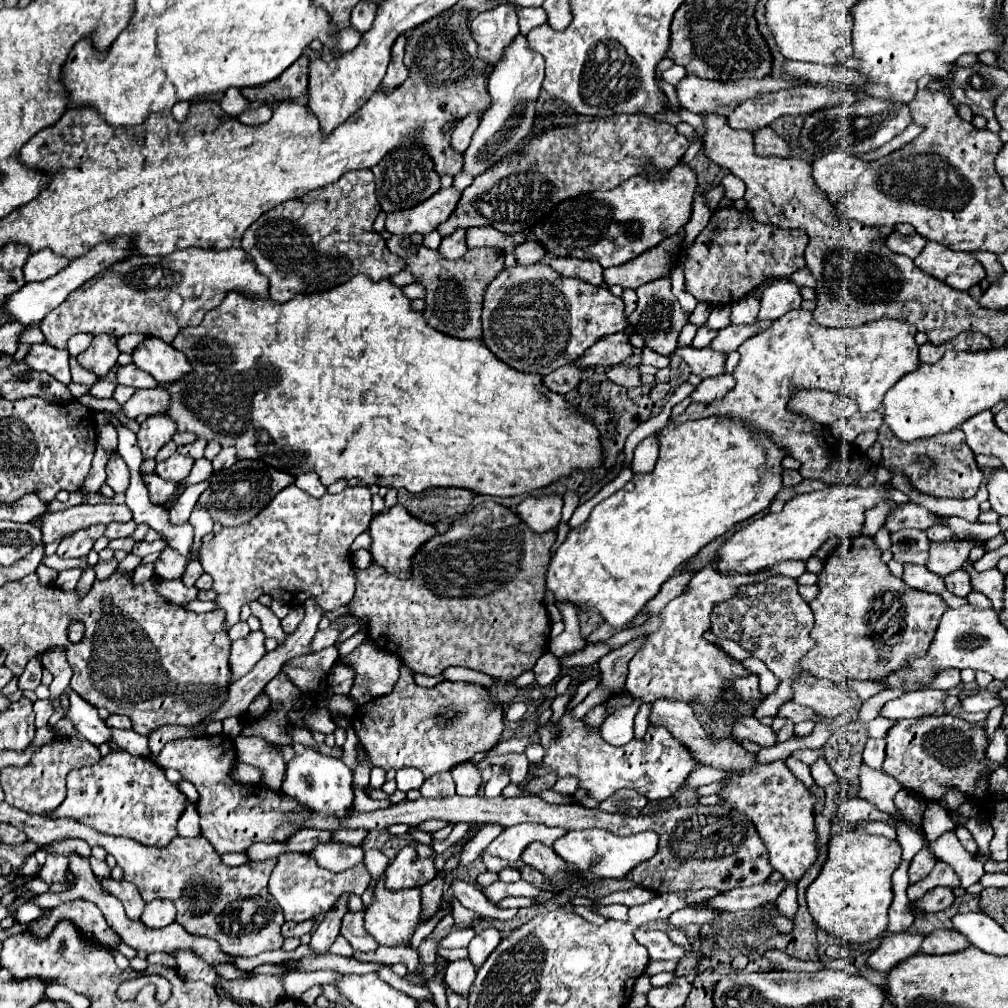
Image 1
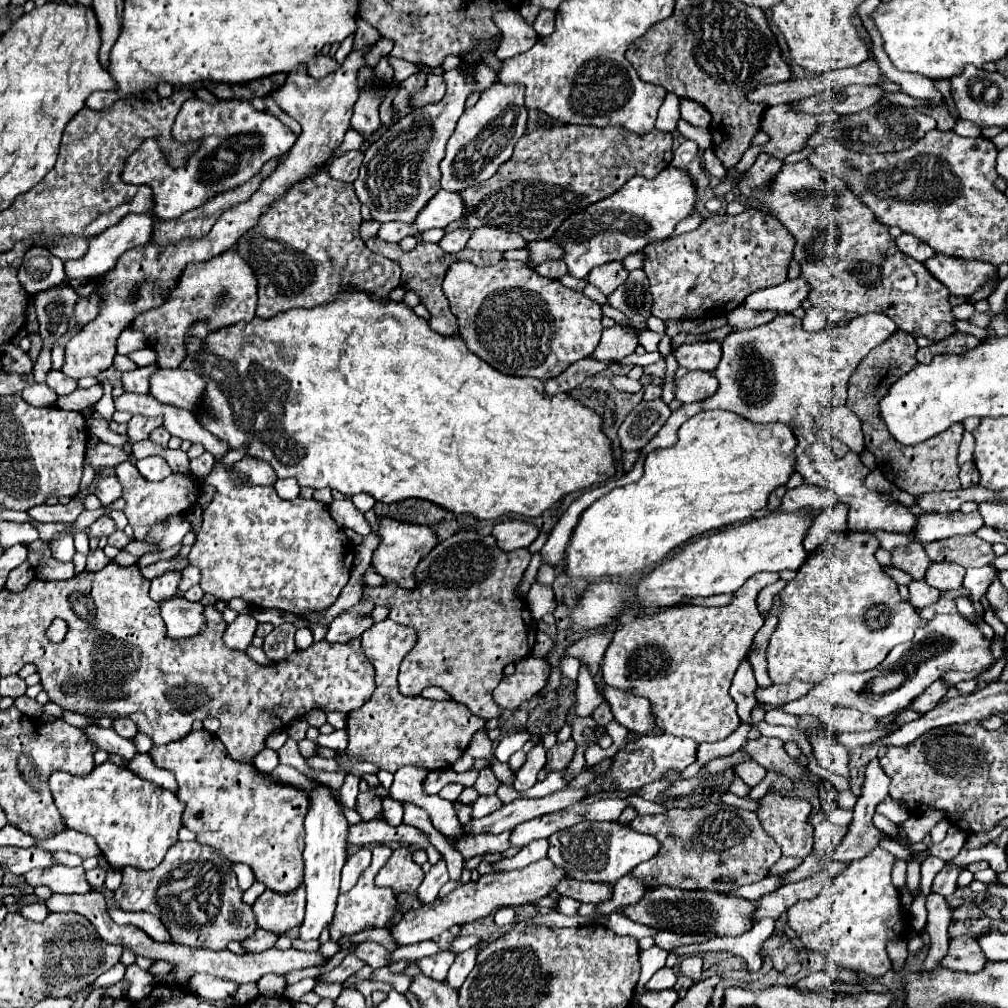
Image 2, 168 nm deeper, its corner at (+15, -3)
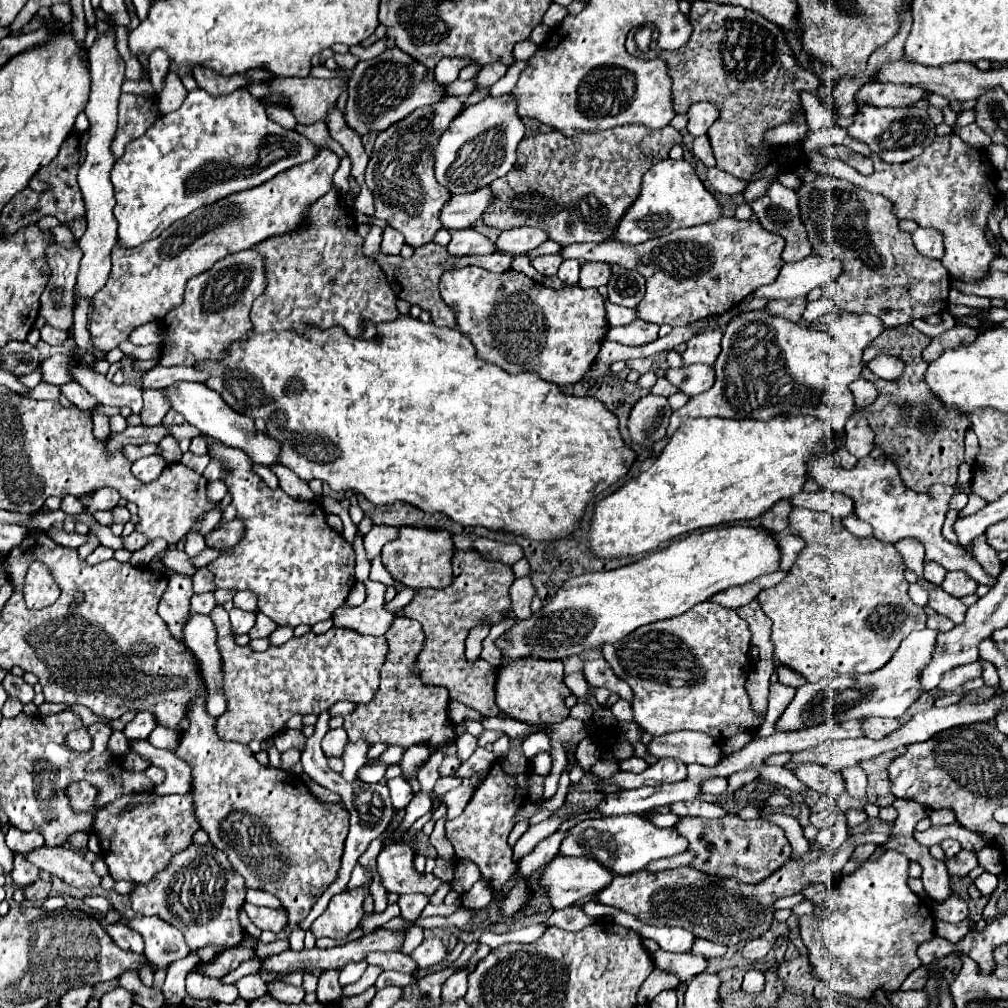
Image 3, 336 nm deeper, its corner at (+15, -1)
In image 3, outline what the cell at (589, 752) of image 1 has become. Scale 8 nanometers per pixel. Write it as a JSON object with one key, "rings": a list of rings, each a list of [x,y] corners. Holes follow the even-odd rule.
{"rings":[[[677,731],[661,737],[653,737],[647,745],[649,755],[653,757],[673,757],[683,763],[701,763],[701,765],[717,765],[717,757],[721,757],[721,745],[713,741],[705,733],[697,731]]]}

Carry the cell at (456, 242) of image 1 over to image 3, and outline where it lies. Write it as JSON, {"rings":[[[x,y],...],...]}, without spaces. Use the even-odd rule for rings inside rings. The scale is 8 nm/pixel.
{"rings":[[[459,229],[453,233],[451,243],[447,245],[451,255],[487,255],[495,251],[495,245],[475,229]]]}

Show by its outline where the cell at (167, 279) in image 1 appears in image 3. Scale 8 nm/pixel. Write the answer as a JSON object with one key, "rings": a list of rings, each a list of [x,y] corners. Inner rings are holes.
{"rings":[[[253,249],[231,253],[229,257],[217,261],[217,265],[213,265],[209,271],[191,277],[187,281],[185,301],[163,317],[167,327],[159,363],[173,367],[193,365],[195,361],[203,359],[221,359],[223,349],[227,349],[229,343],[249,337],[249,331],[253,329],[249,311],[265,287],[263,257]]]}

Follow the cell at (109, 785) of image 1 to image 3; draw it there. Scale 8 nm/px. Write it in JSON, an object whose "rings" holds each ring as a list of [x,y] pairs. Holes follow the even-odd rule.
{"rings":[[[75,781],[65,789],[69,805],[73,811],[95,811],[93,831],[99,835],[101,857],[109,867],[109,875],[115,881],[133,881],[145,883],[153,879],[173,853],[187,849],[191,835],[199,829],[193,813],[193,799],[187,795],[155,795],[153,791],[141,791],[131,795],[121,795],[105,807],[97,807],[97,787],[87,781]],[[131,805],[131,807],[129,807]],[[141,877],[141,879],[139,879]]]}

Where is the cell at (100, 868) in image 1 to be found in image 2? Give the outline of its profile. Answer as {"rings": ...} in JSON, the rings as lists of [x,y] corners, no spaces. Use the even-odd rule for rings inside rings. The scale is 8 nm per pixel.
{"rings":[[[95,867],[91,871],[86,871],[86,879],[93,888],[102,887],[106,877],[107,869],[103,869],[103,867]]]}

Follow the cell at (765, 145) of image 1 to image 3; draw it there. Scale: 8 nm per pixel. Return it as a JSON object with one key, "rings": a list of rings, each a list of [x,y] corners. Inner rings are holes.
{"rings":[[[773,181],[767,187],[767,193],[759,199],[753,199],[751,209],[757,221],[771,233],[781,235],[787,245],[783,251],[783,261],[801,261],[811,255],[811,245],[807,241],[805,225],[801,225],[799,209],[797,209],[797,195],[793,189]]]}

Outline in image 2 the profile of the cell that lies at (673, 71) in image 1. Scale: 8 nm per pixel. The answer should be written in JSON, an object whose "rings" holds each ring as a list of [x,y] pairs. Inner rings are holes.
{"rings":[[[667,93],[663,105],[659,109],[655,127],[663,129],[663,131],[675,131],[677,121],[679,121],[679,97],[675,93]]]}

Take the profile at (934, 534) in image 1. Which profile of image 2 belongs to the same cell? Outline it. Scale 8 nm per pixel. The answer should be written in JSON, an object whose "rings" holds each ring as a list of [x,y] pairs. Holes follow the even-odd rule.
{"rings":[[[955,535],[943,541],[931,541],[923,545],[933,561],[959,563],[965,569],[983,567],[995,561],[991,545],[977,535]]]}

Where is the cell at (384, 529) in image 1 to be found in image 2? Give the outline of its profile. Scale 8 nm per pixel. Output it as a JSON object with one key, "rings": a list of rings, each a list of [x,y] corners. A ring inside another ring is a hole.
{"rings":[[[381,519],[377,533],[381,537],[381,543],[379,543],[377,551],[373,553],[373,569],[387,581],[393,581],[403,589],[413,589],[417,585],[417,581],[413,579],[413,571],[415,571],[417,563],[439,543],[435,531],[431,527],[423,527],[423,525],[399,523],[395,519]]]}

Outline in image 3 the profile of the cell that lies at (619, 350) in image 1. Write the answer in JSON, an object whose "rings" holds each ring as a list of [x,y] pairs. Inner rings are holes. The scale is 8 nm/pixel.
{"rings":[[[637,319],[633,323],[629,323],[629,325],[623,325],[623,327],[609,327],[605,339],[607,341],[617,341],[621,345],[635,347],[635,345],[645,345],[645,343],[655,341],[657,333],[659,333],[657,325]]]}

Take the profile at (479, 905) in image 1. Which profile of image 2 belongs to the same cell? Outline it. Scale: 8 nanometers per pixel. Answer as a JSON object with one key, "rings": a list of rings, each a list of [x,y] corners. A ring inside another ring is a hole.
{"rings":[[[345,775],[345,783],[339,789],[341,793],[341,801],[345,807],[355,809],[355,801],[357,801],[357,793],[359,793],[359,777],[357,775]]]}

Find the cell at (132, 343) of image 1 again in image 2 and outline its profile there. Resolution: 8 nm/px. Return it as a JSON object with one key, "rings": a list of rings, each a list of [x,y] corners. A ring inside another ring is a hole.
{"rings":[[[125,329],[117,341],[117,351],[119,355],[129,355],[131,351],[137,351],[137,349],[143,349],[147,347],[149,341],[147,341],[147,335],[141,333],[141,331],[133,331],[133,329]]]}

